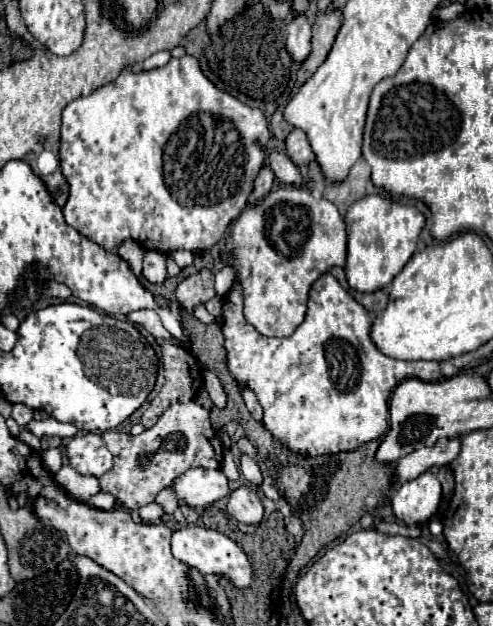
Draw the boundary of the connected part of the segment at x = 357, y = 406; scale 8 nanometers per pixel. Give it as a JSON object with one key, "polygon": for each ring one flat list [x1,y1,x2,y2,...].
{"polygon":[[323,273,309,291,309,305,305,313,305,321,295,329,289,337,265,337,249,325,243,317,243,297,241,285,235,281,227,299,223,303,223,335,225,335,225,351,227,351,227,369,237,381,241,389,251,389,265,415,263,423,285,443,291,451,299,451,303,455,335,455,341,451,353,451,359,445,385,435,389,427,389,399,393,389,411,377,423,381,439,381,439,361,401,361,383,355,371,341,371,313,357,303,347,289,331,275]]}

